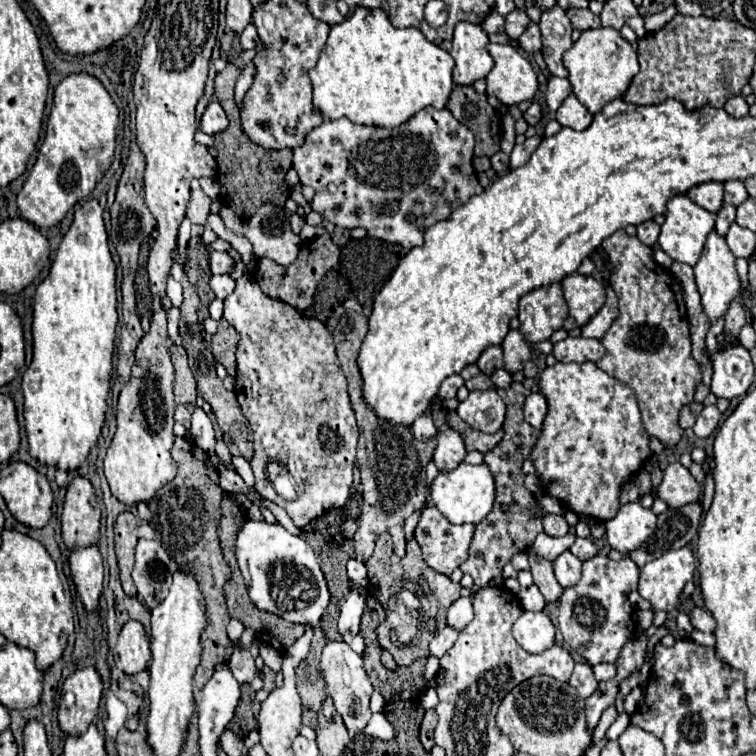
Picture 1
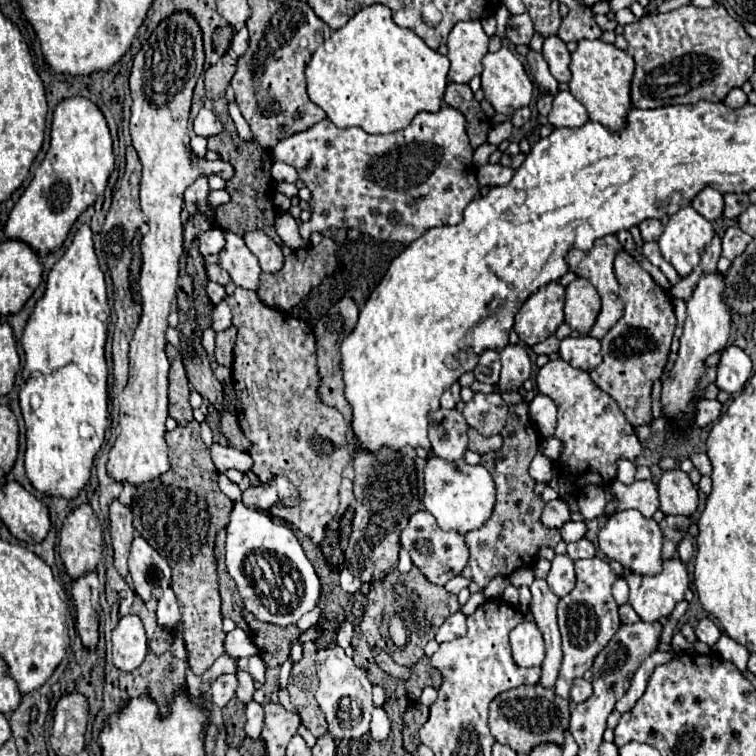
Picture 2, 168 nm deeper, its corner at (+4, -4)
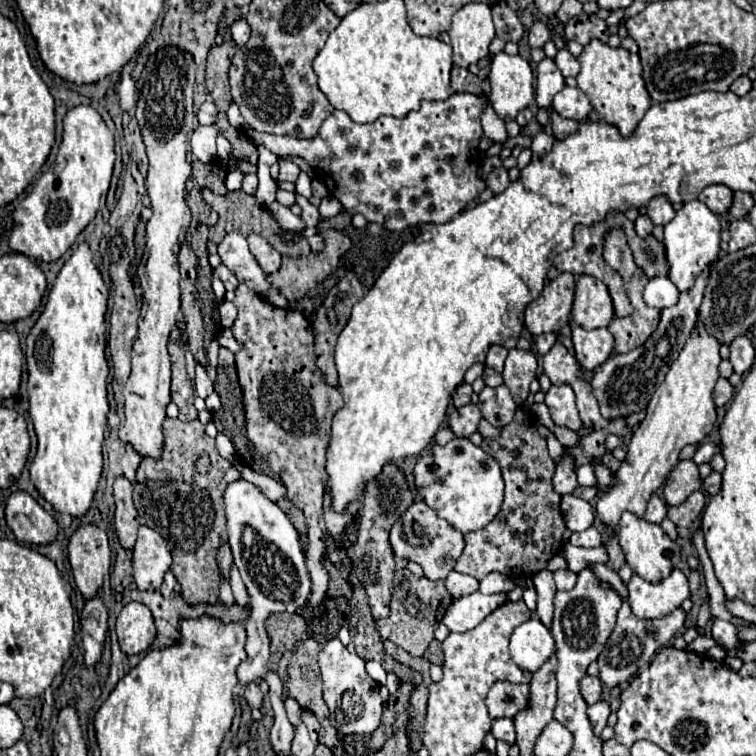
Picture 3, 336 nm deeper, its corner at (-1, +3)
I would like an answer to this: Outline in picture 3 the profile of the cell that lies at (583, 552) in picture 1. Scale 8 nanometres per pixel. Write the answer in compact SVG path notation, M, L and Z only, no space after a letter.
M589 527L589 529L581 531L581 533L573 533L569 537L569 543L577 545L577 547L601 547L603 545L601 535L599 535L599 531L595 527Z

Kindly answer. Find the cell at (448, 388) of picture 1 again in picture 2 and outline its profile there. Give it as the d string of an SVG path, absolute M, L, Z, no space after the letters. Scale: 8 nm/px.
M454 382L454 386L448 388L448 390L442 394L442 398L440 398L440 406L442 406L442 408L454 408L456 402L460 400L458 392L460 392L460 386L458 386L458 382Z

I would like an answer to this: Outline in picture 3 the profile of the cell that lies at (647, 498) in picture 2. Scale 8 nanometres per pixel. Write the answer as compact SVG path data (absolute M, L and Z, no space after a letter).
M653 495L653 497L649 499L647 511L645 511L645 521L659 525L659 523L665 519L665 515L667 515L667 505L665 505L657 495Z

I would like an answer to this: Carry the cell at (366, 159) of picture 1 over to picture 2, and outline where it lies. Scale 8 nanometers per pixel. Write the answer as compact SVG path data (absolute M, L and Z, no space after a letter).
M442 106L438 112L420 112L404 130L370 136L362 128L336 128L328 118L312 128L280 140L272 150L274 160L282 160L298 170L298 176L312 192L312 218L300 224L304 240L312 232L326 228L356 228L376 240L404 242L418 240L428 228L460 224L464 208L476 198L478 182L472 170L472 148L466 136L466 120L454 108Z

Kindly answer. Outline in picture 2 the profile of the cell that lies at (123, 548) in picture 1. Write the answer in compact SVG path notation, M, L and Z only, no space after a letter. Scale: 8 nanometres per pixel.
M114 500L109 507L110 536L114 546L114 566L122 578L128 576L128 556L130 556L130 544L134 538L134 526L132 526L132 512L122 506L118 500Z

